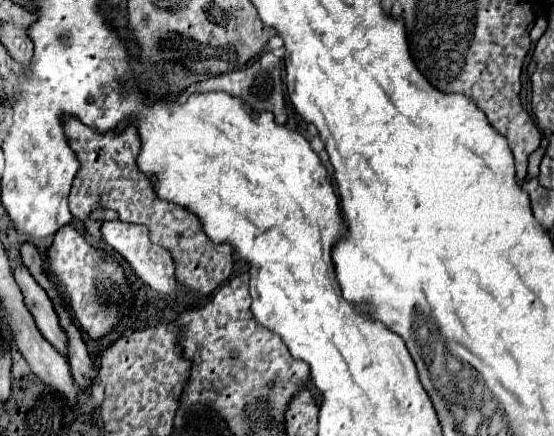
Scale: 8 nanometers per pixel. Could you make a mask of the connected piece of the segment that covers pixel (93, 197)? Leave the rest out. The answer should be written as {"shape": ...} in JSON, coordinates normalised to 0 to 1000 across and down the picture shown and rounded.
{"shape":[[[126,271],[116,284],[116,303],[126,339],[137,349],[148,376],[130,422],[126,486],[152,514],[152,528],[162,541],[184,550],[184,509],[162,505],[162,491],[173,477],[195,477],[206,482],[213,491],[213,505],[220,509],[267,518],[271,550],[310,583],[318,606],[318,647],[329,656],[329,665],[354,679],[375,679],[401,647],[412,642],[419,624],[419,569],[412,560],[383,560],[361,528],[361,514],[350,491],[343,491],[329,472],[296,463],[278,450],[274,417],[260,399],[253,399],[245,381],[245,358],[253,353],[253,321],[238,289],[224,294],[220,303],[177,307],[173,298],[152,289],[144,275]]]}

